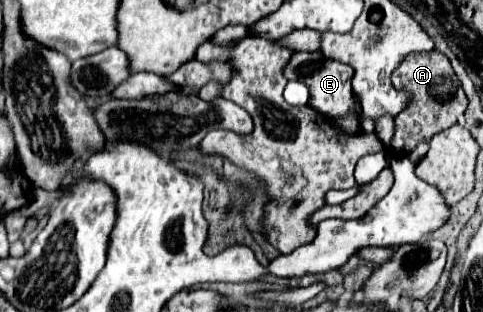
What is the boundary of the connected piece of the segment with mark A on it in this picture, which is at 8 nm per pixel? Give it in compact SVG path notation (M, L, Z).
M437 51L407 55L391 75L391 81L395 89L401 89L411 95L407 109L395 115L395 137L391 139L391 145L389 145L391 153L409 155L421 141L429 141L435 133L459 123L461 115L467 109L465 93L461 89L457 75L453 73L449 59Z

